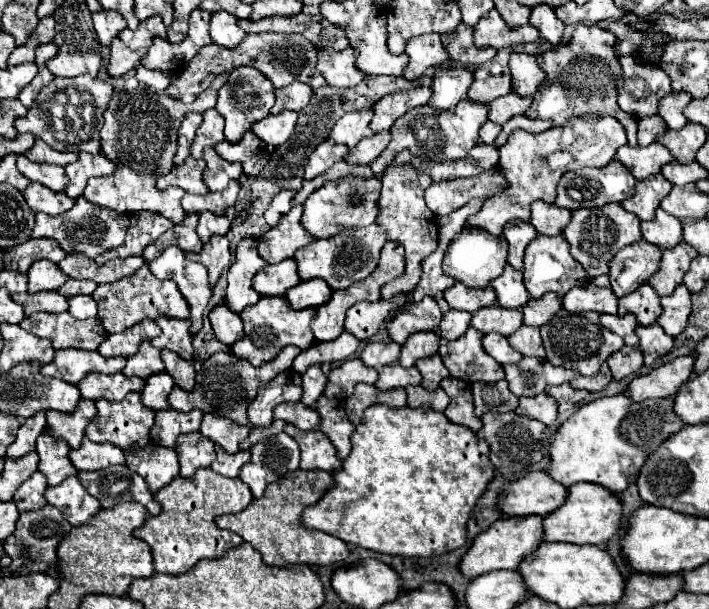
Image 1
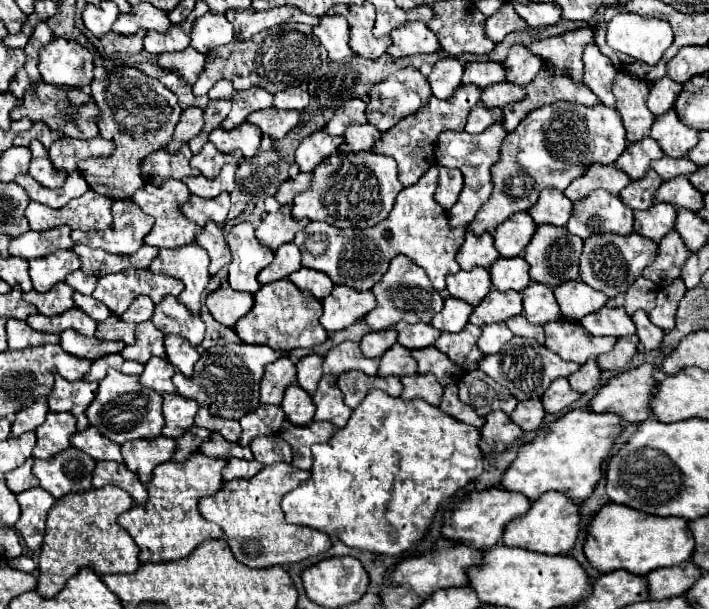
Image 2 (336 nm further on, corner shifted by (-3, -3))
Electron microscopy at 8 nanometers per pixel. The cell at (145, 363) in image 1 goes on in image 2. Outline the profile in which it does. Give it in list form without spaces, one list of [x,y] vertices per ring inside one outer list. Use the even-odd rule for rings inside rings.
[[[144,322],[136,326],[136,344],[126,346],[120,352],[126,360],[136,360],[136,362],[148,362],[152,356],[166,358],[164,354],[164,334],[156,330],[152,322]]]

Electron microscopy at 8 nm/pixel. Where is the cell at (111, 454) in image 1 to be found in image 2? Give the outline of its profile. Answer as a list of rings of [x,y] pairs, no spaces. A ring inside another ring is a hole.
[[[90,426],[84,432],[76,432],[70,440],[70,446],[86,452],[88,456],[92,456],[96,462],[100,460],[114,460],[114,462],[124,462],[122,454],[120,454],[120,446],[104,436],[98,434],[98,430],[94,426]]]

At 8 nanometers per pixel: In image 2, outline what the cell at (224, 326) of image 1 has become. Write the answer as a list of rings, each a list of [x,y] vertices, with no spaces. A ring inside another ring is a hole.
[[[218,288],[206,298],[206,306],[216,322],[222,326],[234,328],[236,322],[250,312],[252,308],[252,294],[236,292],[232,288]]]

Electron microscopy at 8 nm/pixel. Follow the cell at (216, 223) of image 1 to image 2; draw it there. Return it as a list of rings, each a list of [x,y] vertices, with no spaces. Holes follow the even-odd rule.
[[[220,194],[220,196],[210,198],[210,200],[190,196],[190,202],[182,206],[182,212],[198,226],[206,226],[206,222],[210,222],[210,220],[214,220],[216,224],[222,226],[226,222],[228,208],[230,208],[230,196],[228,194]]]

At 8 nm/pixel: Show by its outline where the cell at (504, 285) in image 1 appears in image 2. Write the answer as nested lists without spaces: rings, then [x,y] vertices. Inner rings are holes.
[[[498,258],[492,268],[490,276],[494,286],[500,292],[508,292],[508,288],[516,288],[516,292],[522,292],[532,280],[528,274],[528,262],[524,258]]]

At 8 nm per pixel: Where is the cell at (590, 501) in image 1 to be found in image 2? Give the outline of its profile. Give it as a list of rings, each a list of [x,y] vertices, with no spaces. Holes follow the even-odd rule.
[[[548,492],[542,494],[524,516],[508,524],[502,542],[506,546],[518,546],[540,554],[568,554],[574,548],[578,534],[580,534],[580,506],[564,494]]]

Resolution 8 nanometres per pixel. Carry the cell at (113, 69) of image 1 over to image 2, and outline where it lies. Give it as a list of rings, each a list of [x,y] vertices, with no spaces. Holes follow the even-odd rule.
[[[140,30],[138,34],[132,34],[132,36],[120,36],[116,32],[108,32],[108,34],[104,34],[104,38],[100,42],[102,42],[104,52],[107,55],[138,54],[142,50],[142,38],[144,36],[146,36],[144,30]]]

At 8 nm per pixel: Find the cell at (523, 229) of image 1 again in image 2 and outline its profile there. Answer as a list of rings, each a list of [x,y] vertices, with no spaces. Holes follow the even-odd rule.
[[[518,212],[496,228],[496,232],[494,232],[496,250],[504,258],[520,256],[524,252],[524,248],[528,246],[528,242],[532,240],[534,232],[536,232],[536,224],[532,222],[530,214]]]

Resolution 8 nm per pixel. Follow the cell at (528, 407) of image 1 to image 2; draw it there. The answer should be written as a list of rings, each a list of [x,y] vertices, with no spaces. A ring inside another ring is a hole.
[[[526,400],[518,402],[516,410],[510,414],[512,422],[516,422],[524,432],[536,432],[542,428],[544,422],[544,406],[540,400]]]

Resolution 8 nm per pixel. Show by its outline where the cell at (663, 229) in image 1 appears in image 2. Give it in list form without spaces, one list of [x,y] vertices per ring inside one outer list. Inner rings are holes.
[[[658,204],[650,206],[648,210],[634,212],[634,232],[652,240],[660,242],[664,234],[672,232],[676,224],[676,208],[670,204]]]

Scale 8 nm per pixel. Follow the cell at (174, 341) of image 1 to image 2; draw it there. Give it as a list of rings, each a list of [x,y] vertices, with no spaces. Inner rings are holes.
[[[174,296],[164,298],[164,302],[156,306],[152,324],[166,336],[176,334],[186,338],[188,342],[192,342],[192,346],[198,346],[204,338],[204,322],[200,320],[200,316],[190,314],[190,310]]]

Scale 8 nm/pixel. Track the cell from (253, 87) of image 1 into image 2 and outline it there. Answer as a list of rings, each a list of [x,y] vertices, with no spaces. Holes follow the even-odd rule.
[[[252,86],[248,90],[236,90],[236,94],[232,96],[232,110],[226,116],[226,120],[222,122],[222,128],[232,130],[232,128],[244,124],[250,112],[264,110],[270,106],[272,106],[272,94],[260,86]]]

